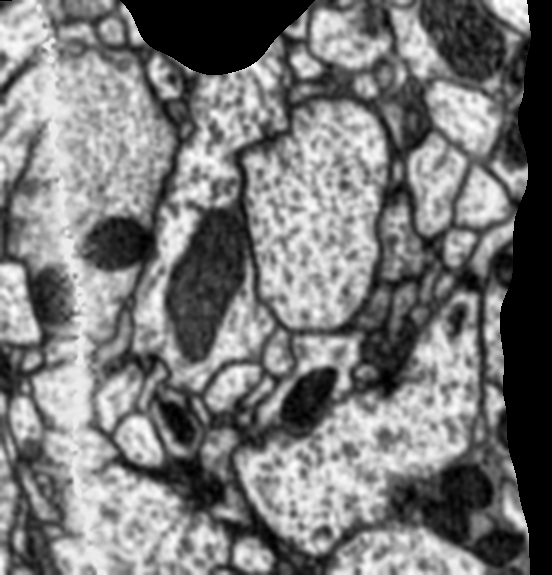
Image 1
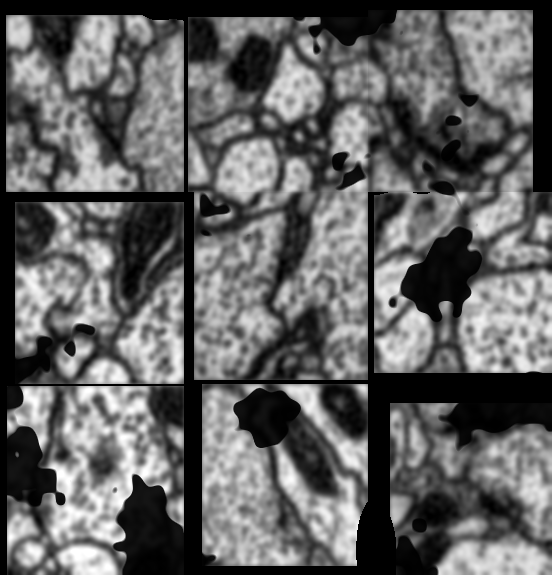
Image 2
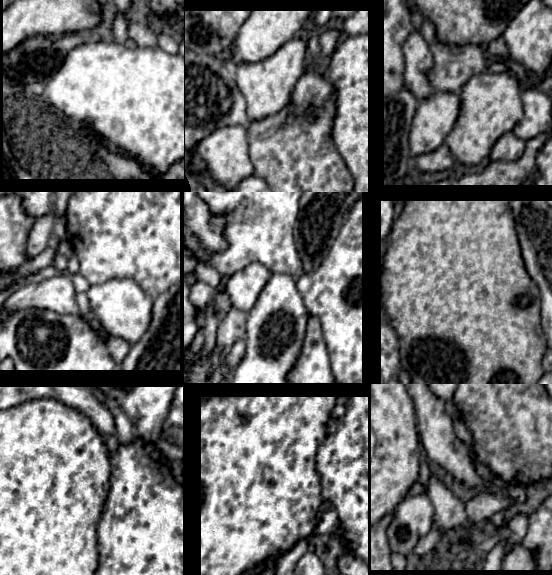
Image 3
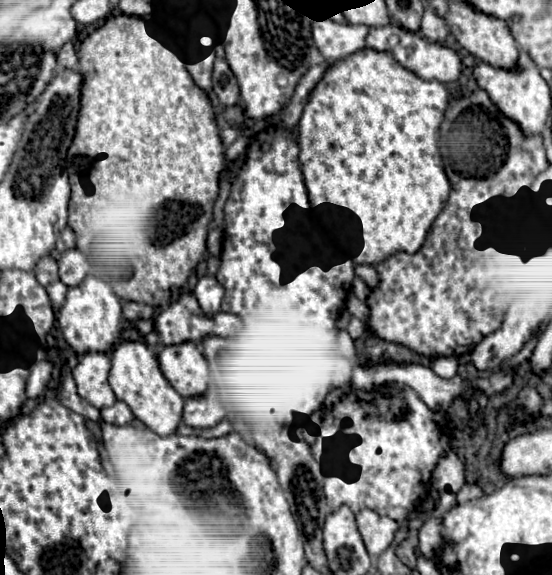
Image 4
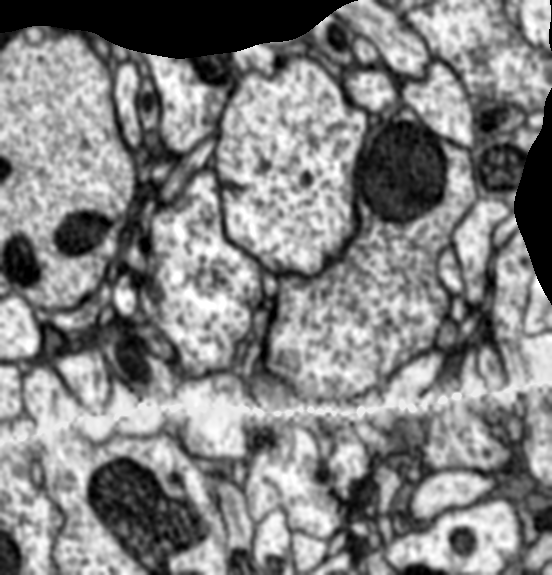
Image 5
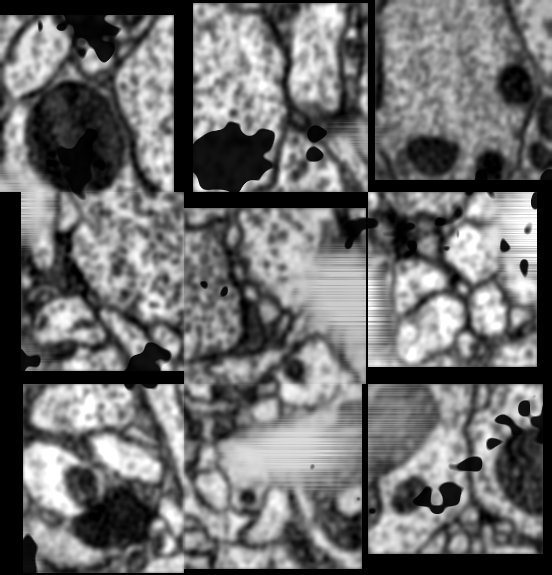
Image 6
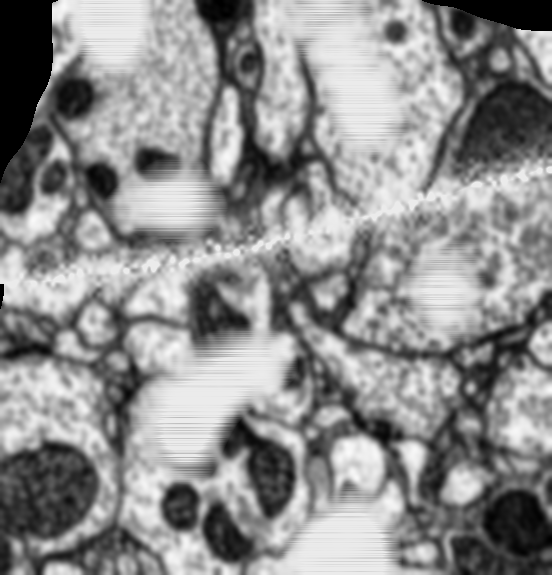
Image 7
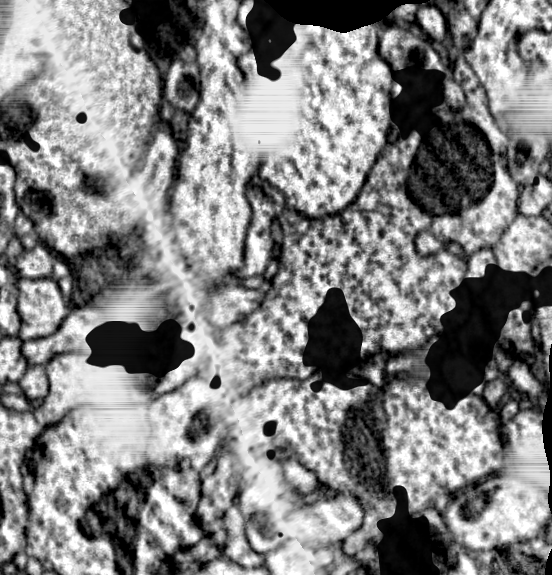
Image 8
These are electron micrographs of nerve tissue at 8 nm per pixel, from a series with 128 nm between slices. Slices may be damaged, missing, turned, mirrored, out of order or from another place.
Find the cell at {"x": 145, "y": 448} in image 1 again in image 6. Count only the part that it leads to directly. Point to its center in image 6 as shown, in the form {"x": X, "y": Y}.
{"x": 414, "y": 278}

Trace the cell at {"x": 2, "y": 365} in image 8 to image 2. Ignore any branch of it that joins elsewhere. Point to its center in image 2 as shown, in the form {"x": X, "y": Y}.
{"x": 297, "y": 179}

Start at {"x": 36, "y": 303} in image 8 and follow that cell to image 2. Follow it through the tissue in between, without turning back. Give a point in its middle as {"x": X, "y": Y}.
{"x": 296, "y": 90}

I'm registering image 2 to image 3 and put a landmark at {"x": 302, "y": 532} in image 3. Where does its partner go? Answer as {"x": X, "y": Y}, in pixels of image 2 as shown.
{"x": 275, "y": 366}

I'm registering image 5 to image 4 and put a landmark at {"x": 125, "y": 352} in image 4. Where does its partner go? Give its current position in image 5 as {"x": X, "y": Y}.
{"x": 39, "y": 364}

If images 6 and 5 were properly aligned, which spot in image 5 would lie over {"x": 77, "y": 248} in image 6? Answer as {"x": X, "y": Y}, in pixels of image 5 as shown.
{"x": 439, "y": 308}

